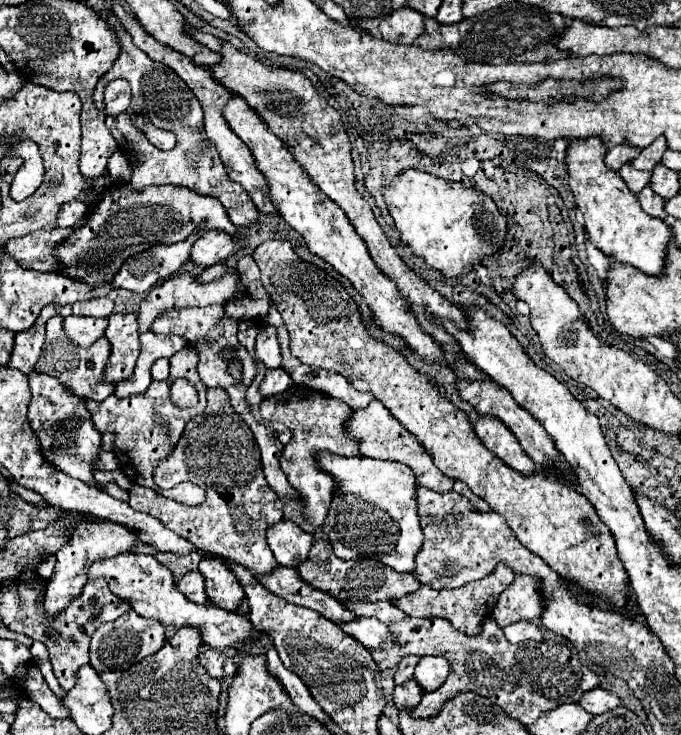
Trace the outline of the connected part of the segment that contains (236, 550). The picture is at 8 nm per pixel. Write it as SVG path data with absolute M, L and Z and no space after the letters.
M208 389L204 413L190 419L176 449L156 467L154 481L162 489L174 487L180 481L192 481L206 491L206 501L188 507L134 483L128 501L132 509L160 519L164 527L192 541L200 551L220 555L250 571L270 573L278 565L266 543L266 527L282 519L282 501L268 487L254 435L232 409L224 389Z

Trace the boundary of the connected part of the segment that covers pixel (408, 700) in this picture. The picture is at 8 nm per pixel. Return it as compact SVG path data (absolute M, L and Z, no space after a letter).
M410 679L408 683L396 685L396 689L394 689L394 703L398 709L414 707L416 703L420 703L420 699L422 699L422 691L420 691L416 679Z

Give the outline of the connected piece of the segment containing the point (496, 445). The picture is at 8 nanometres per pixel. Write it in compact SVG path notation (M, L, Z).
M478 415L474 421L474 431L480 441L512 469L524 475L536 469L534 461L524 455L520 443L516 443L516 437L508 431L508 427L504 427L504 423L500 423L498 419L492 419L492 415Z

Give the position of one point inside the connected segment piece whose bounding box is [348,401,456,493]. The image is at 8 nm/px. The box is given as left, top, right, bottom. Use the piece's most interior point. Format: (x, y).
(381, 436)

